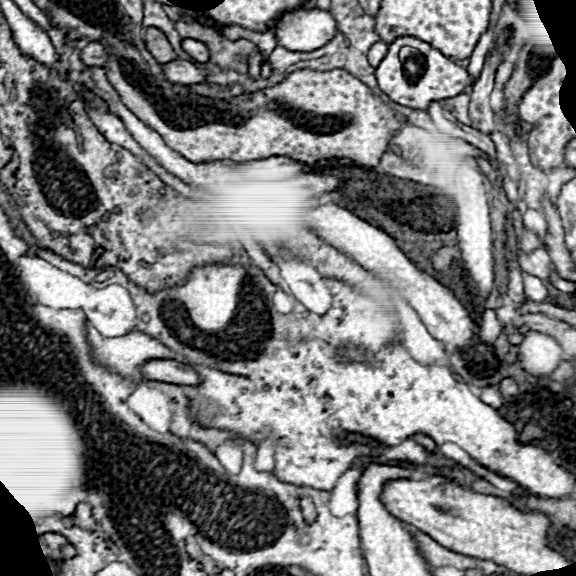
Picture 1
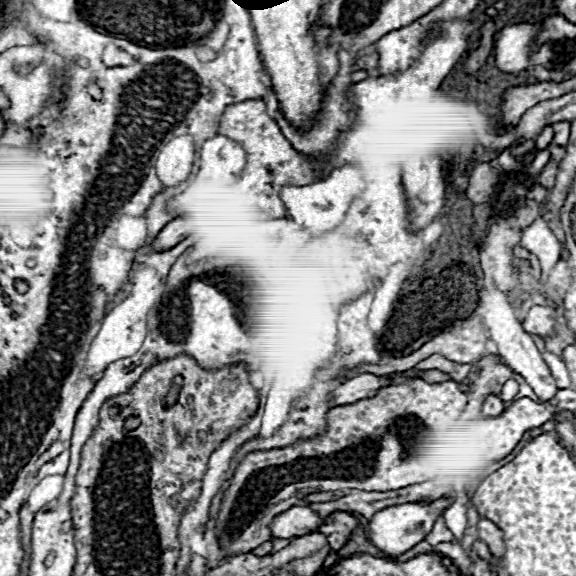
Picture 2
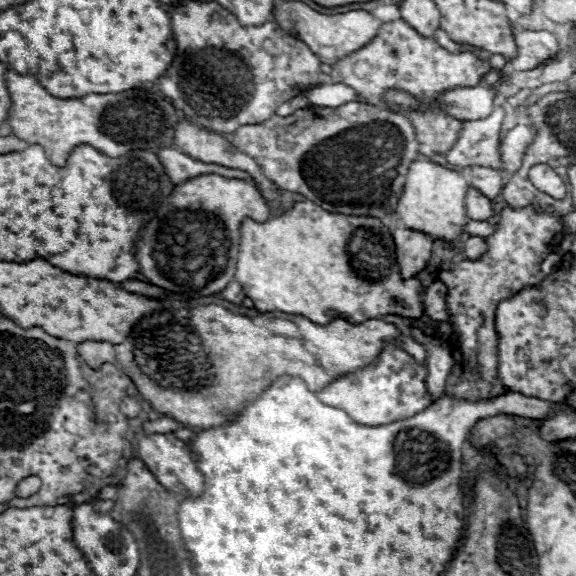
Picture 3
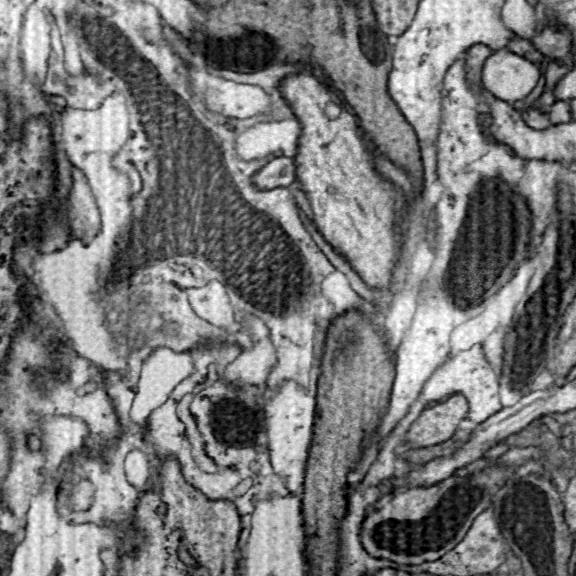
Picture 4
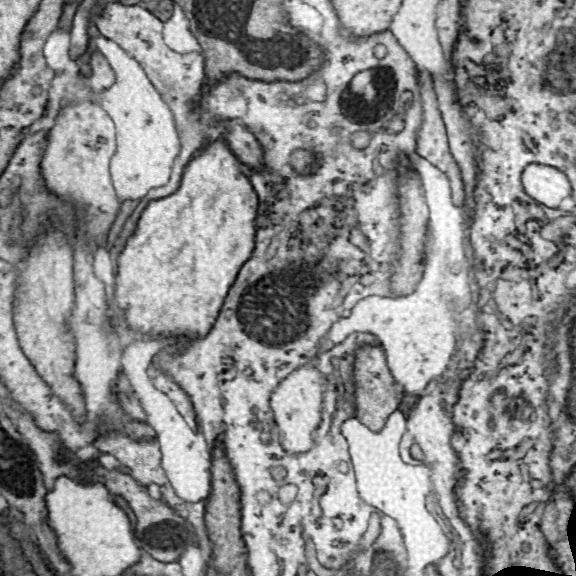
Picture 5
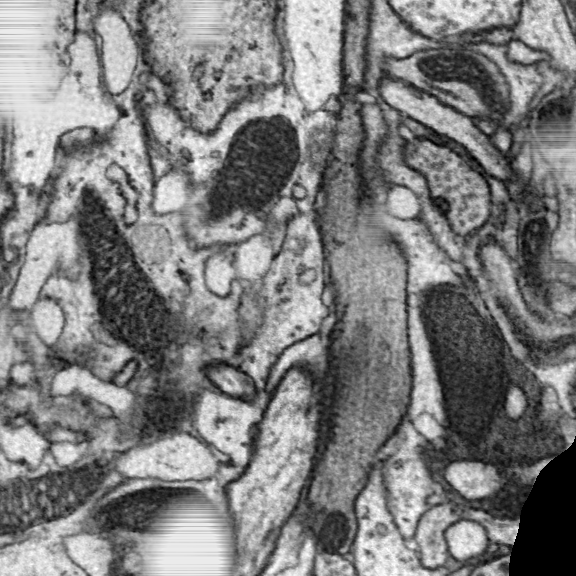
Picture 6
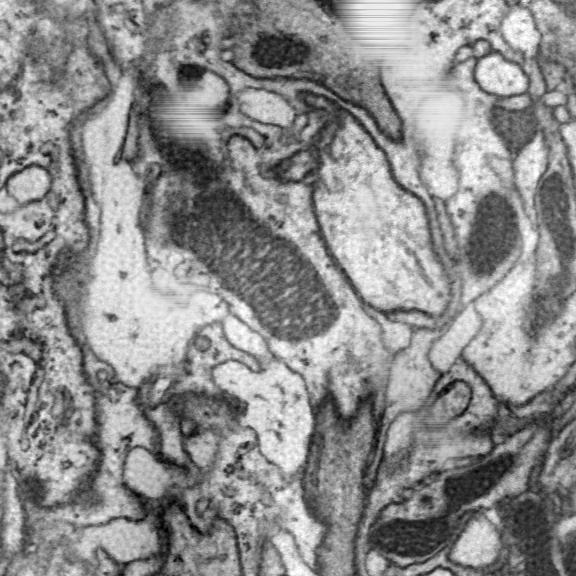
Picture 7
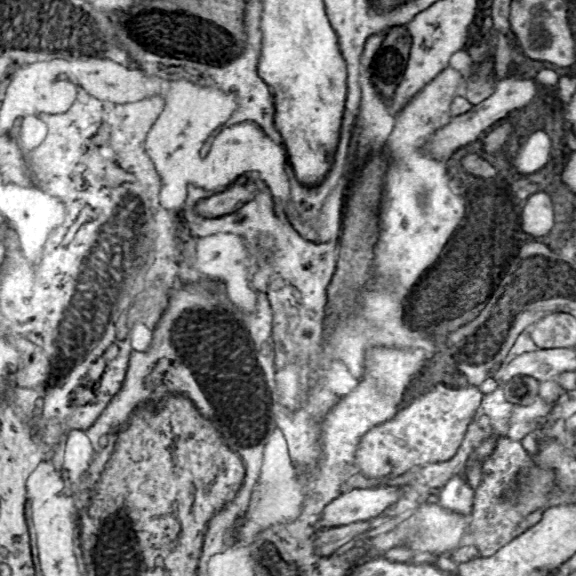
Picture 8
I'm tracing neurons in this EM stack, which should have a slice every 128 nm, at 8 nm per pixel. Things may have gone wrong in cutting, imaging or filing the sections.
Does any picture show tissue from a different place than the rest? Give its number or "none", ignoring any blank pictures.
3

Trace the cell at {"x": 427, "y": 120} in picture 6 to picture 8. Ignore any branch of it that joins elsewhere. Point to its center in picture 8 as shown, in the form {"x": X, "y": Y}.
{"x": 364, "y": 504}

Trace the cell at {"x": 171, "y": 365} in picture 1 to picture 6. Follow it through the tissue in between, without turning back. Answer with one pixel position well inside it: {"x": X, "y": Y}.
{"x": 239, "y": 383}

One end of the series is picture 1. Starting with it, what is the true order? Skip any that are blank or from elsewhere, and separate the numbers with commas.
1, 2, 8, 6, 4, 7, 5

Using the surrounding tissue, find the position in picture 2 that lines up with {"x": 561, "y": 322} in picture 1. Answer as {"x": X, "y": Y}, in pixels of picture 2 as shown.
{"x": 527, "y": 150}

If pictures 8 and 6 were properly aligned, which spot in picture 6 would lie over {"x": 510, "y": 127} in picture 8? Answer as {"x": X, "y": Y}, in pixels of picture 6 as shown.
{"x": 474, "y": 488}

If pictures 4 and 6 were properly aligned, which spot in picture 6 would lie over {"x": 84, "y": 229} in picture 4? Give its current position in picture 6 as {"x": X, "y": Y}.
{"x": 76, "y": 307}

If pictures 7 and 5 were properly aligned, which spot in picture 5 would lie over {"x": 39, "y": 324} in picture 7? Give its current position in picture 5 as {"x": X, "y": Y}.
{"x": 536, "y": 324}

